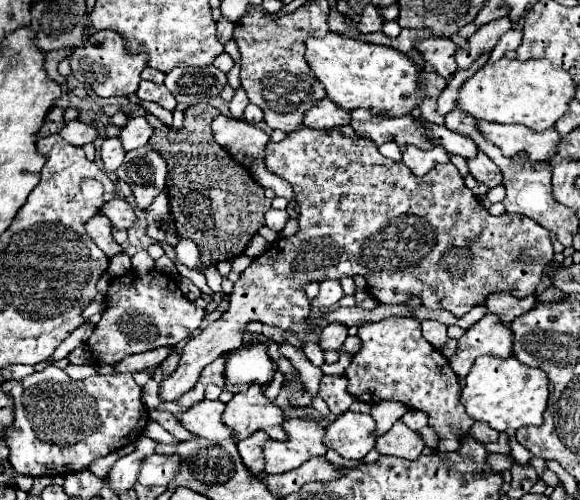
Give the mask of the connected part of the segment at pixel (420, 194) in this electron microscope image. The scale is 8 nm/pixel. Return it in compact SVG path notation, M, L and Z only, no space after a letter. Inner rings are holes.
M343 125L339 129L299 129L299 131L293 131L289 133L281 143L273 143L269 141L267 143L267 149L265 149L265 157L263 157L263 163L267 165L267 169L275 175L279 175L281 179L289 181L291 187L295 189L295 201L299 205L299 231L289 237L289 239L277 239L261 257L253 259L251 265L239 275L239 281L233 285L233 293L229 295L229 305L227 309L221 313L221 317L217 321L213 321L211 325L207 325L205 329L201 329L199 335L195 335L193 339L189 339L183 347L183 355L181 355L181 361L175 369L175 373L165 379L159 387L159 395L163 401L175 401L179 399L185 391L193 389L193 385L197 383L201 371L205 365L209 365L211 361L215 361L219 355L223 353L229 353L229 351L235 351L241 347L241 339L243 339L243 333L247 329L247 323L251 321L261 321L261 323L267 323L267 325L275 325L283 331L307 331L311 321L311 305L309 305L309 299L305 295L305 285L309 281L325 281L325 279L341 279L341 277L351 277L351 275L361 275L367 279L367 287L369 287L369 293L373 293L373 297L381 303L403 303L409 295L419 295L423 299L423 305L429 307L429 309L447 309L451 311L453 315L461 317L463 313L467 313L473 305L481 305L483 303L483 297L489 297L491 293L495 291L507 291L511 293L513 297L527 297L527 295L533 295L537 285L541 283L541 275L543 275L543 269L547 267L547 263L551 263L553 259L553 245L551 245L551 237L549 237L549 231L543 229L539 223L531 221L529 217L523 217L519 213L503 213L499 217L493 217L481 203L479 199L475 197L475 193L471 189L465 187L463 183L463 177L459 175L457 167L453 163L447 163L447 165L437 165L435 169L431 169L431 173L423 175L423 177L415 177L407 167L405 163L395 163L395 161L389 161L387 157L383 157L377 149L377 145L373 141L367 141L367 137L357 137L357 133L351 129L351 125Z

